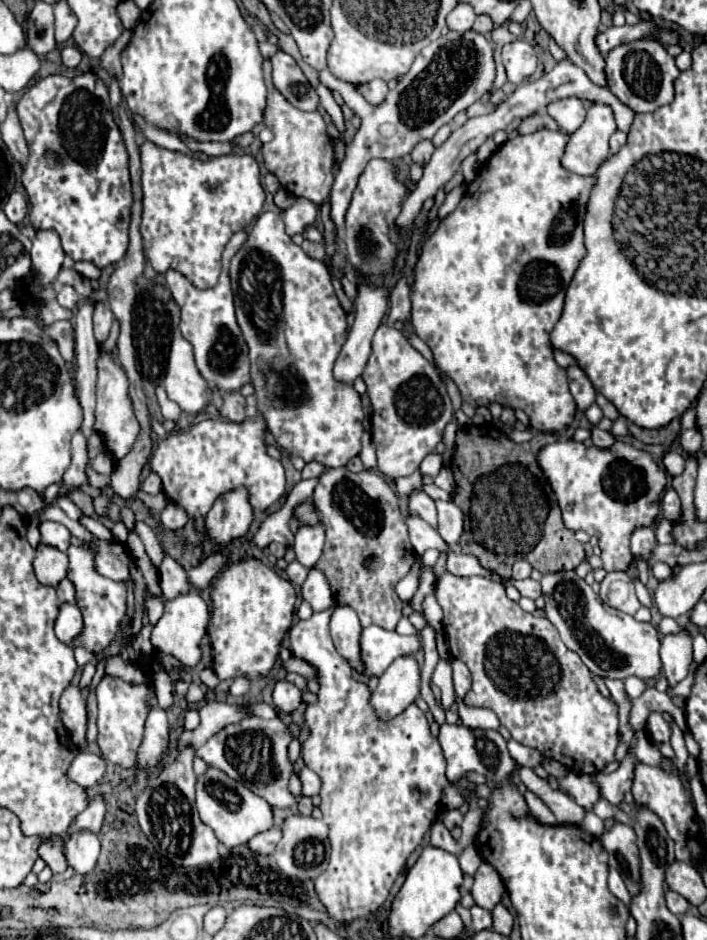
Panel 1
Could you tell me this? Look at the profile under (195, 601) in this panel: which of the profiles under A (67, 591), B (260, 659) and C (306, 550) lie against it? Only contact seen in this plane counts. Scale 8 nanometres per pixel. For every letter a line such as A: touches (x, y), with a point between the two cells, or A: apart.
A: apart
B: touches (209, 618)
C: apart

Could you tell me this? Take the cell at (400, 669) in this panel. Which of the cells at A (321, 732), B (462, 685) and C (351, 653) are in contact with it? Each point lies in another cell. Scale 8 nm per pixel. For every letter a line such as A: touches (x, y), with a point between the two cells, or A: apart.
A: touches (388, 717)
B: apart
C: apart

